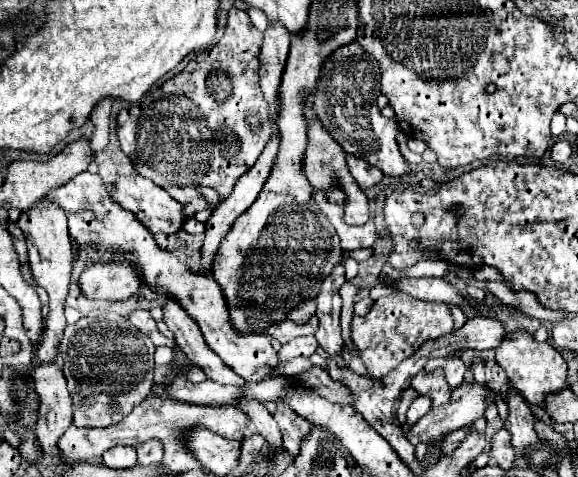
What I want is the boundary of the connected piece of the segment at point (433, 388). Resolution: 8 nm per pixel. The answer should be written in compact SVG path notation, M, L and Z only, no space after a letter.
M442 369L432 371L432 373L426 373L426 371L418 373L418 375L412 379L412 387L414 387L420 395L430 397L430 399L432 399L432 405L448 403L448 397L452 395L452 387L446 383Z

